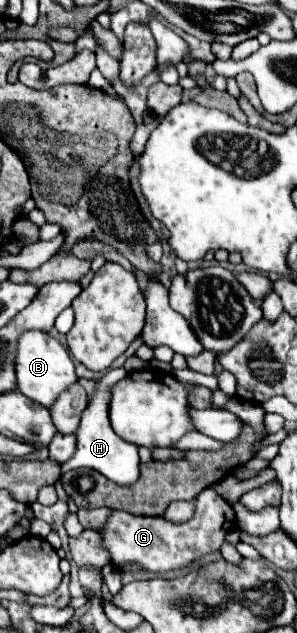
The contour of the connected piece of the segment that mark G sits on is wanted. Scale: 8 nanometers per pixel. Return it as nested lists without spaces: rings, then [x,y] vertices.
[[[202,489],[194,499],[194,517],[186,523],[172,523],[164,517],[136,517],[126,511],[112,511],[104,527],[98,531],[102,547],[110,553],[116,567],[138,565],[144,571],[170,571],[190,565],[194,559],[218,551],[228,531],[228,501],[214,489]]]

